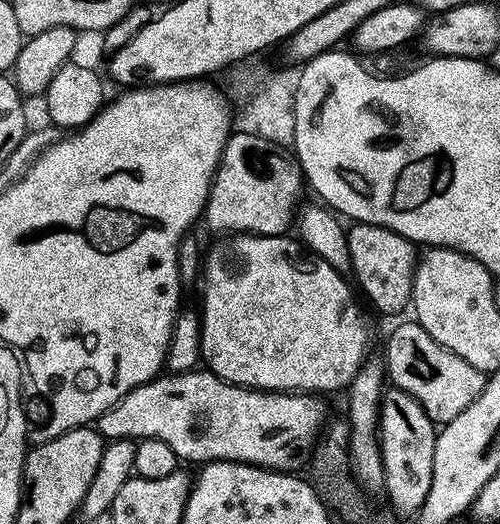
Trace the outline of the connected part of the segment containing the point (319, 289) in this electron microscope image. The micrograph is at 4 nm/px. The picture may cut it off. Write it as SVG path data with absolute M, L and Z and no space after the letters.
M234 233L232 236L225 236L220 239L221 243L214 248L213 251L206 253L203 258L203 286L205 282L205 307L199 310L199 317L201 320L201 357L204 365L211 371L215 376L219 376L225 382L230 382L236 386L245 386L248 390L275 390L278 392L304 392L307 394L315 394L318 396L329 396L332 390L344 391L348 387L349 382L359 372L359 368L364 366L367 359L370 357L369 354L369 322L365 319L365 314L361 311L359 303L353 299L354 287L351 285L350 279L346 275L341 274L335 268L331 268L331 264L327 264L327 260L322 258L316 258L314 254L305 249L301 245L300 241L293 236L282 236L279 234L238 234Z

